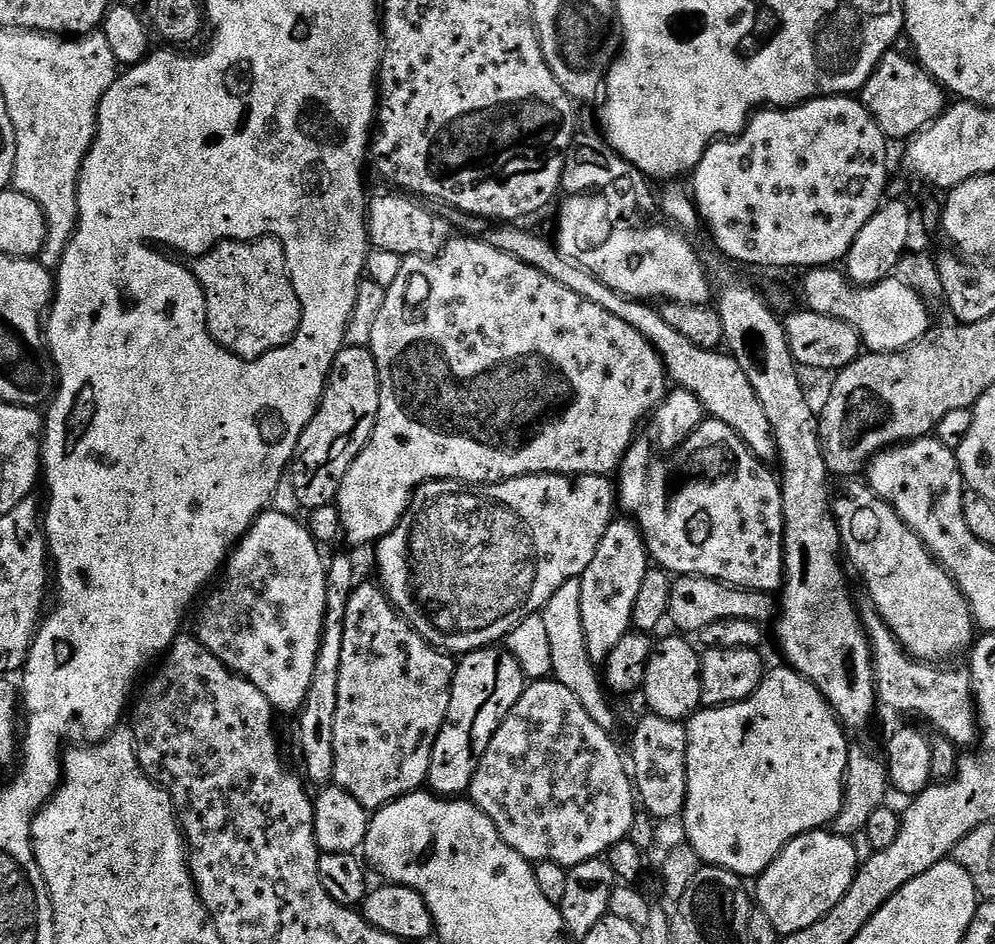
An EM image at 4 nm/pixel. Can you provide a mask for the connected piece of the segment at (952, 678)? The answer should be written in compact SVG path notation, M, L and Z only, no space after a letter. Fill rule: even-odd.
M876 618L873 621L866 631L872 645L879 703L892 712L905 712L908 716L930 720L953 745L968 744L971 740L973 743L978 736L978 709L971 675L952 668L956 666L937 666L914 659L900 647L900 641L883 620Z

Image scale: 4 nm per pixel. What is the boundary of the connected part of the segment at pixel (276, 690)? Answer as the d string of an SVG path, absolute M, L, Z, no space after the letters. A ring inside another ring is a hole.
M266 510L252 524L252 529L248 531L239 544L236 545L230 559L227 561L226 567L222 572L222 580L224 576L224 585L213 594L208 600L208 605L204 608L204 613L200 616L200 632L198 631L198 639L200 643L206 645L215 656L227 666L230 671L235 672L237 676L244 677L254 686L258 686L258 690L262 690L262 694L266 694L266 698L271 702L273 709L277 713L295 712L299 713L308 702L312 679L315 676L315 666L319 658L320 644L323 642L325 620L328 614L328 572L329 565L326 558L320 551L321 545L317 543L315 537L307 523L299 524L292 516L287 516L284 512L272 512Z

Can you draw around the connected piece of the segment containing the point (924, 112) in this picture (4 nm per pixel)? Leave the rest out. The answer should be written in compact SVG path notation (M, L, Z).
M889 54L881 59L879 68L872 73L872 77L866 81L862 89L863 104L879 121L880 128L889 138L895 136L912 138L923 132L946 111L944 96L946 97L945 89L923 64L915 59L907 60L906 57L895 54Z

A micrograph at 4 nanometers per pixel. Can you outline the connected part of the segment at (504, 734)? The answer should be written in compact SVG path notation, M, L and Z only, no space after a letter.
M555 678L537 679L525 687L524 693L520 695L519 704L494 734L494 738L482 758L480 769L476 771L476 777L470 789L470 799L473 804L487 813L496 829L502 834L504 841L510 847L518 850L530 862L557 864L573 870L580 864L599 860L605 854L611 853L616 845L625 843L631 837L632 828L636 824L638 815L638 793L634 787L633 777L630 775L629 765L626 763L625 757L624 760L620 757L620 748L612 739L609 732L602 730L602 726L598 726L598 722L594 722L594 718L590 718L590 714L586 714L582 702L578 702L578 698L574 698L574 694L570 694L570 690L566 690L566 686L559 684Z

